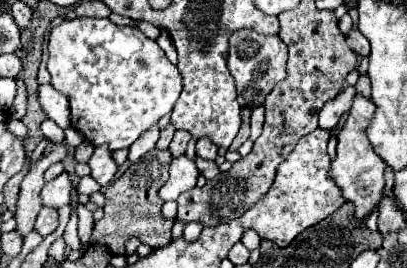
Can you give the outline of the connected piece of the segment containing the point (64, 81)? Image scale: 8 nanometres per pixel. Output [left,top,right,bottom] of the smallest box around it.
[47,18,183,150]

